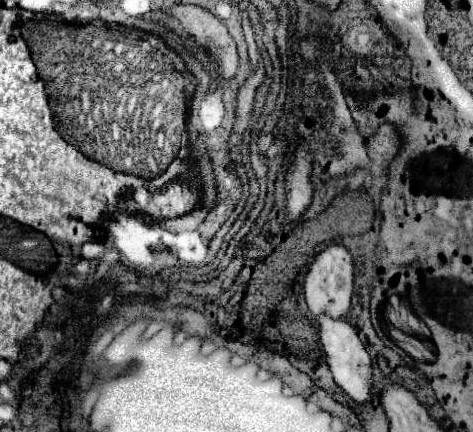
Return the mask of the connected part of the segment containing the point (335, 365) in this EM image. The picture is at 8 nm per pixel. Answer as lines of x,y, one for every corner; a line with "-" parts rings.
320,316
320,344
324,350
324,358
326,364
332,372
334,382
356,402
362,406
368,406
372,400
372,358
368,356
368,352
364,350
364,344
358,338
358,332
354,326
350,326
350,322
346,318
340,320
332,320
328,316

